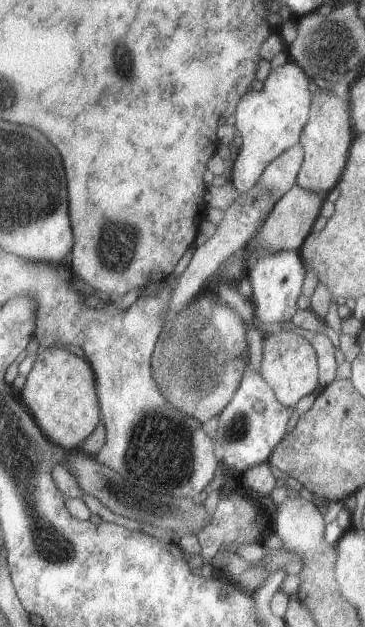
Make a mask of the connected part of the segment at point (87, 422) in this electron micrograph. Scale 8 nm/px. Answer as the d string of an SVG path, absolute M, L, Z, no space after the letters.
M63 345L51 346L39 355L20 398L38 419L46 435L69 452L84 450L85 441L104 421L94 365L88 357L79 357Z

